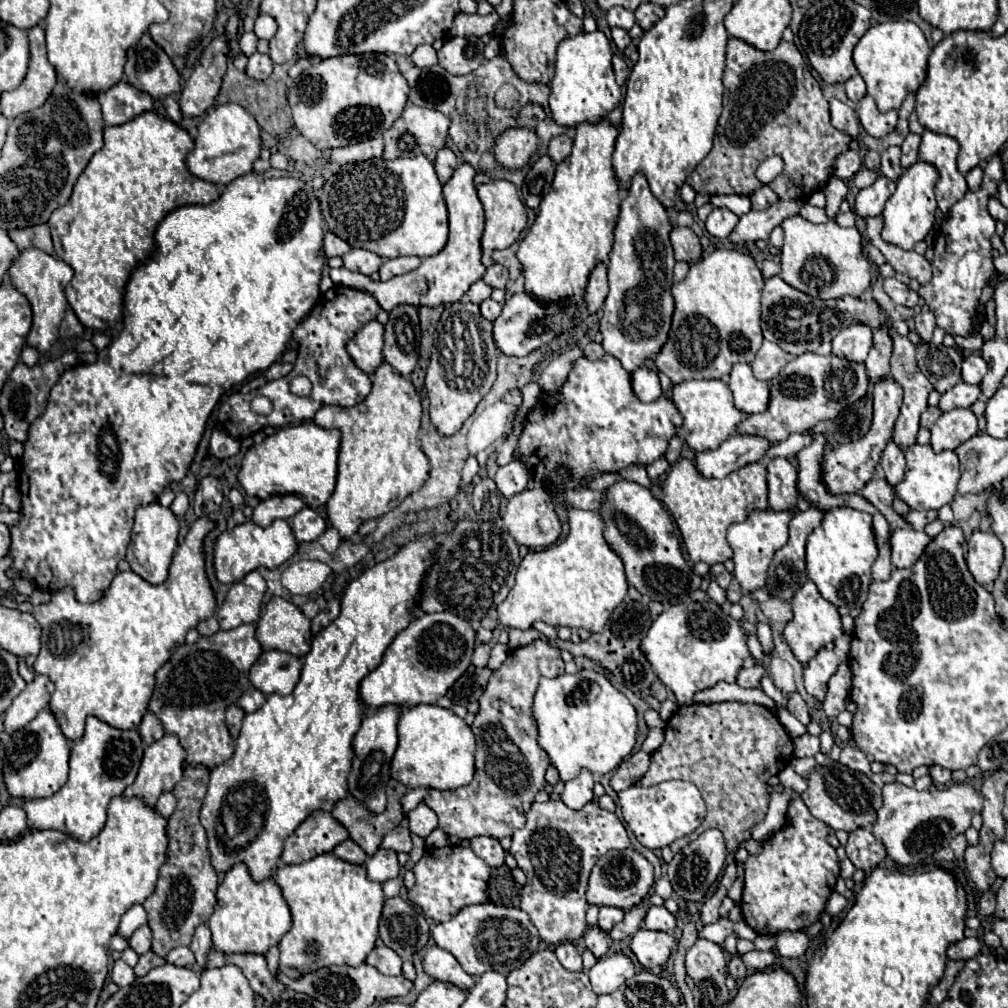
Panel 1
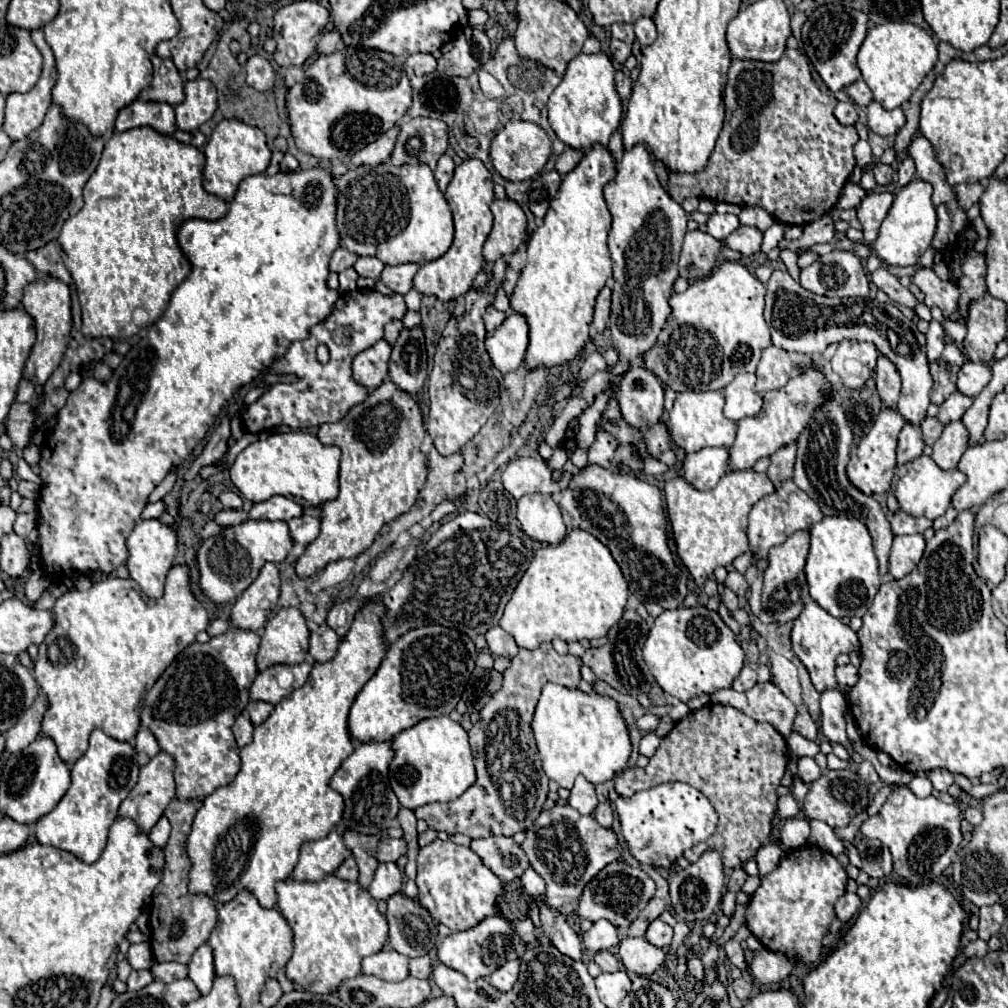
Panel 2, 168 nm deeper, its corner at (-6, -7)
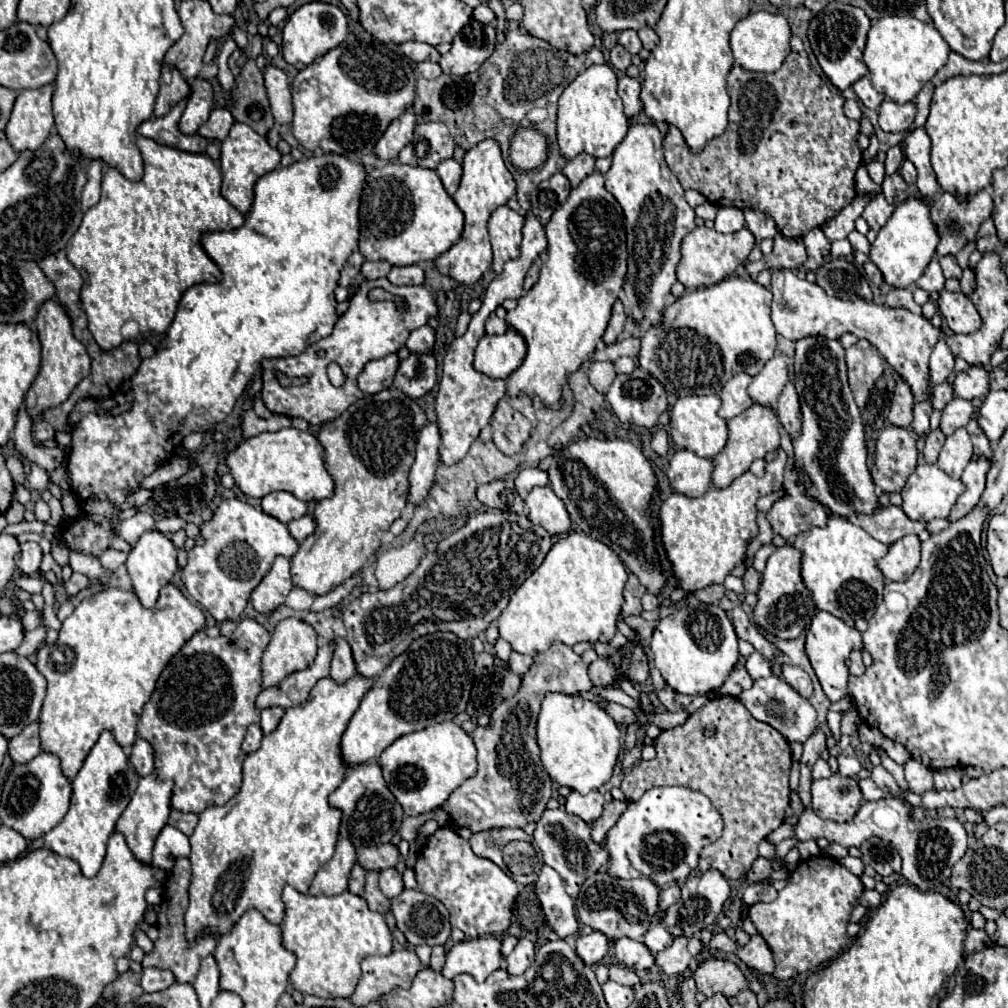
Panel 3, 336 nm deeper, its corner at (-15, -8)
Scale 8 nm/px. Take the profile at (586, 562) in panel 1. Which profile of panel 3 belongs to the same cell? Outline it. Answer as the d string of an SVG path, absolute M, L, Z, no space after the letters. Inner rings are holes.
M571 532L557 540L549 550L543 564L515 590L507 608L499 614L499 634L519 654L545 652L553 642L565 642L569 646L577 642L605 642L617 632L617 614L623 606L623 586L627 582L627 570L617 554L599 540L591 540L585 534Z

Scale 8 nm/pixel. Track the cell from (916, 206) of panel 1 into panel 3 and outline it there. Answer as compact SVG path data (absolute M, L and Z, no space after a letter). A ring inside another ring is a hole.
M909 198L895 208L887 224L877 232L877 238L869 250L869 258L881 270L885 284L893 288L907 288L919 280L925 266L931 262L937 242L939 236L929 218L929 206L917 198Z

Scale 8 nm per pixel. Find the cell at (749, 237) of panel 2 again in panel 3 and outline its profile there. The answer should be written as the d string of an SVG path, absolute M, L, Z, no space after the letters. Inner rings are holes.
M697 226L695 230L691 230L681 244L681 260L677 264L677 280L689 288L689 290L697 290L697 288L707 288L711 284L717 284L719 280L729 278L749 256L749 252L757 246L755 236L747 230L741 228L735 234L719 234L713 228L707 226Z

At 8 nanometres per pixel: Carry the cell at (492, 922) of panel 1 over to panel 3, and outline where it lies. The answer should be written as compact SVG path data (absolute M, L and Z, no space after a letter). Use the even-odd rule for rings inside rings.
M483 936L455 944L447 952L447 962L441 974L445 978L471 974L477 982L483 982L491 972L501 968L501 962L501 940L497 936Z

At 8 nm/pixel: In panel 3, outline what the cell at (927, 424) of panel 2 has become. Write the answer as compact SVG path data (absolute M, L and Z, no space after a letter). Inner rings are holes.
M937 428L933 432L927 434L927 444L925 444L925 450L923 450L923 460L927 464L935 464L937 462L937 456L939 456L939 450L941 446L945 444L945 434Z

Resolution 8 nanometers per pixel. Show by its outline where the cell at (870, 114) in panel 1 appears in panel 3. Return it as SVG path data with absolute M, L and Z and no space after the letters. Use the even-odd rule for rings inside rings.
M885 98L877 112L879 112L879 126L885 132L907 132L915 120L917 106L913 102L897 104L891 98Z

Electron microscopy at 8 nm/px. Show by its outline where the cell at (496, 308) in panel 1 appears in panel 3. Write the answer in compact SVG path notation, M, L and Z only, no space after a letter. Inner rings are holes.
M499 306L485 324L485 334L505 334L507 332L507 322L505 322L505 308Z

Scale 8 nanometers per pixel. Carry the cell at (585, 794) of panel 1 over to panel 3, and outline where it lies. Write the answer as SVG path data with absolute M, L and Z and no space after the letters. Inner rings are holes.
M597 790L589 792L585 796L581 796L579 792L571 792L567 796L567 800L565 800L565 810L569 814L579 816L583 822L591 824L593 820L597 820L601 816L603 804L605 804L605 800L603 800L603 796Z

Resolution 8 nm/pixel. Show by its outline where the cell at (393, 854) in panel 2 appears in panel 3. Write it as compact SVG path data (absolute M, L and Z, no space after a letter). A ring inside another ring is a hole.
M377 844L377 846L367 846L357 850L357 864L363 870L385 870L393 868L399 860L399 850L393 844Z

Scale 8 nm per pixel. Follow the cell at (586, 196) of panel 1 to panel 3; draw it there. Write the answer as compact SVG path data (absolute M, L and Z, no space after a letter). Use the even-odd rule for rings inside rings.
M593 172L593 174L591 174L589 178L585 178L577 188L573 188L573 190L571 190L571 194L569 194L569 198L565 200L565 204L553 212L553 216L551 216L549 224L545 226L545 230L547 230L549 246L547 246L547 248L545 248L545 252L539 256L539 264L541 264L539 280L535 282L535 286L533 286L527 294L523 294L523 296L519 298L519 306L517 306L515 310L507 312L507 318L505 318L505 320L507 320L507 326L509 326L513 332L521 334L521 336L523 336L523 340L525 340L525 344L527 344L527 354L525 354L523 364L521 364L521 366L519 366L519 368L509 376L509 378L507 378L507 396L509 396L509 398L517 398L519 394L527 394L529 398L539 396L539 400L543 402L543 406L545 406L545 408L559 410L559 408L561 408L561 390L563 390L563 386L567 384L569 376L571 376L573 372L577 372L577 370L581 368L581 364L583 364L583 362L587 362L587 360L589 360L589 356L595 352L597 344L601 342L601 336L603 336L603 332L605 332L605 328L607 328L607 322L609 322L609 318L611 318L613 302L617 300L617 294L619 294L619 290L621 290L621 286L623 286L623 282L625 282L625 274L627 274L625 216L623 216L623 210L619 208L619 202L617 202L617 200L615 200L607 190L605 190L605 176L603 176L603 174L599 174L599 172Z

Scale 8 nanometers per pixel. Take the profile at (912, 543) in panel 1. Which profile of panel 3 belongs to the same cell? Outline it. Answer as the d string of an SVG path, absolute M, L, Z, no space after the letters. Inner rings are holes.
M915 534L903 536L901 540L889 546L889 552L877 562L877 568L881 570L885 580L903 582L919 566L919 556L921 556L919 550L921 550L921 542Z

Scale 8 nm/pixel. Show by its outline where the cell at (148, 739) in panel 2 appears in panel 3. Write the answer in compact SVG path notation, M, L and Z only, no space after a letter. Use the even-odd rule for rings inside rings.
M137 738L133 748L131 748L129 760L131 760L131 766L135 768L137 776L151 774L153 772L153 748L151 748L151 744L147 744L143 738Z

